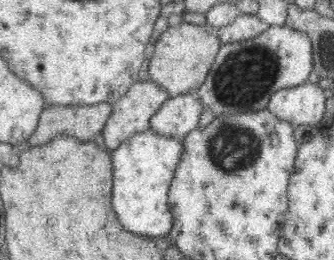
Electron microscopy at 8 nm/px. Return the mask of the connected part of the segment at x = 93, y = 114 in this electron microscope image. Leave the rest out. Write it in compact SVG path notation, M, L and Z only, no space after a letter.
M110 103L69 106L47 104L39 116L35 133L27 143L34 147L62 136L75 137L81 142L91 141L101 134L111 112Z

